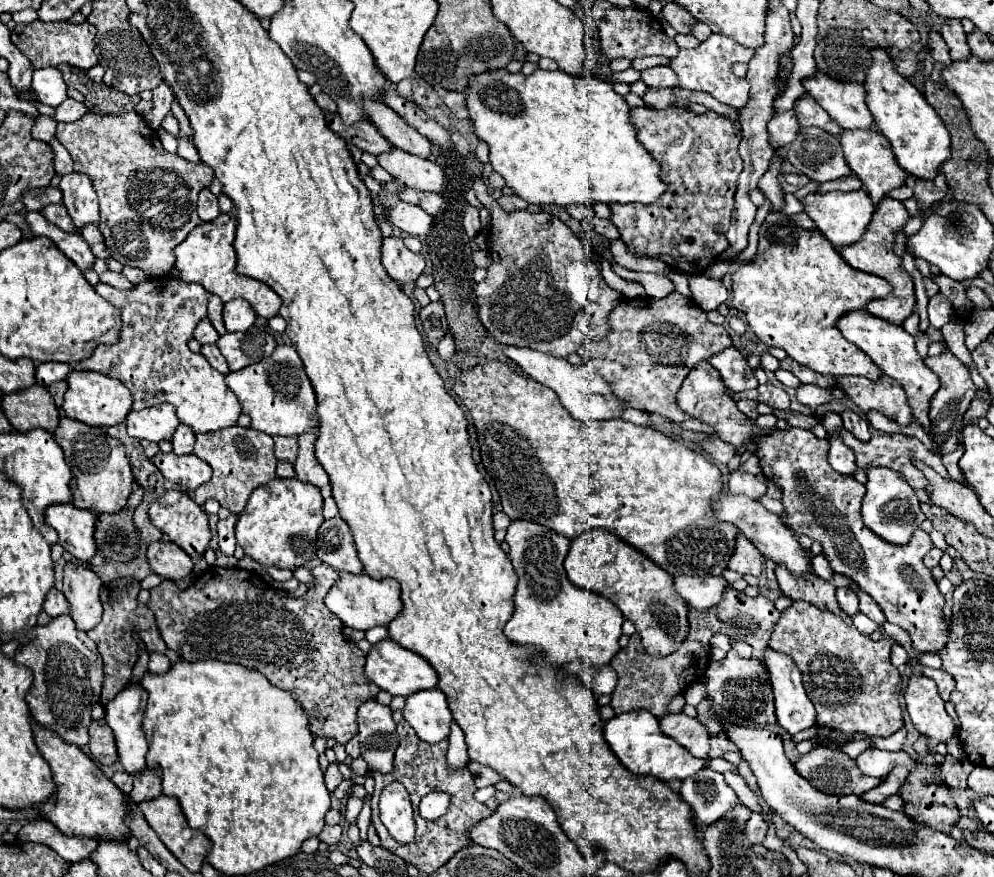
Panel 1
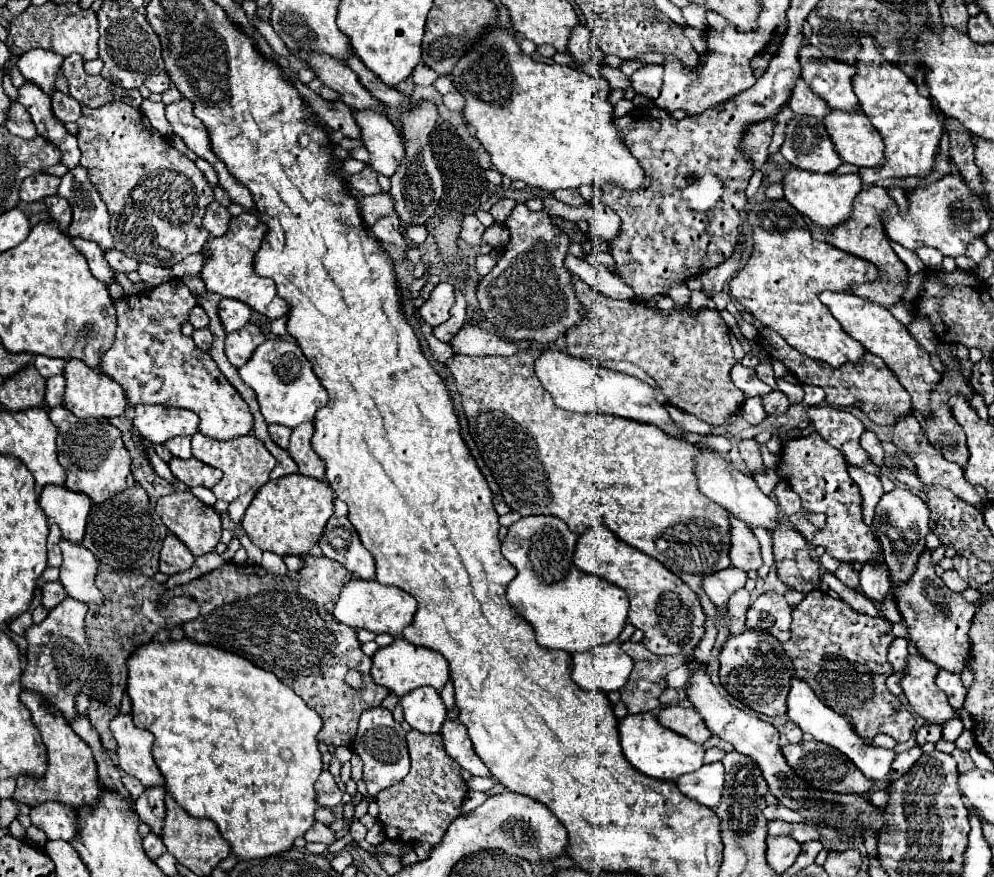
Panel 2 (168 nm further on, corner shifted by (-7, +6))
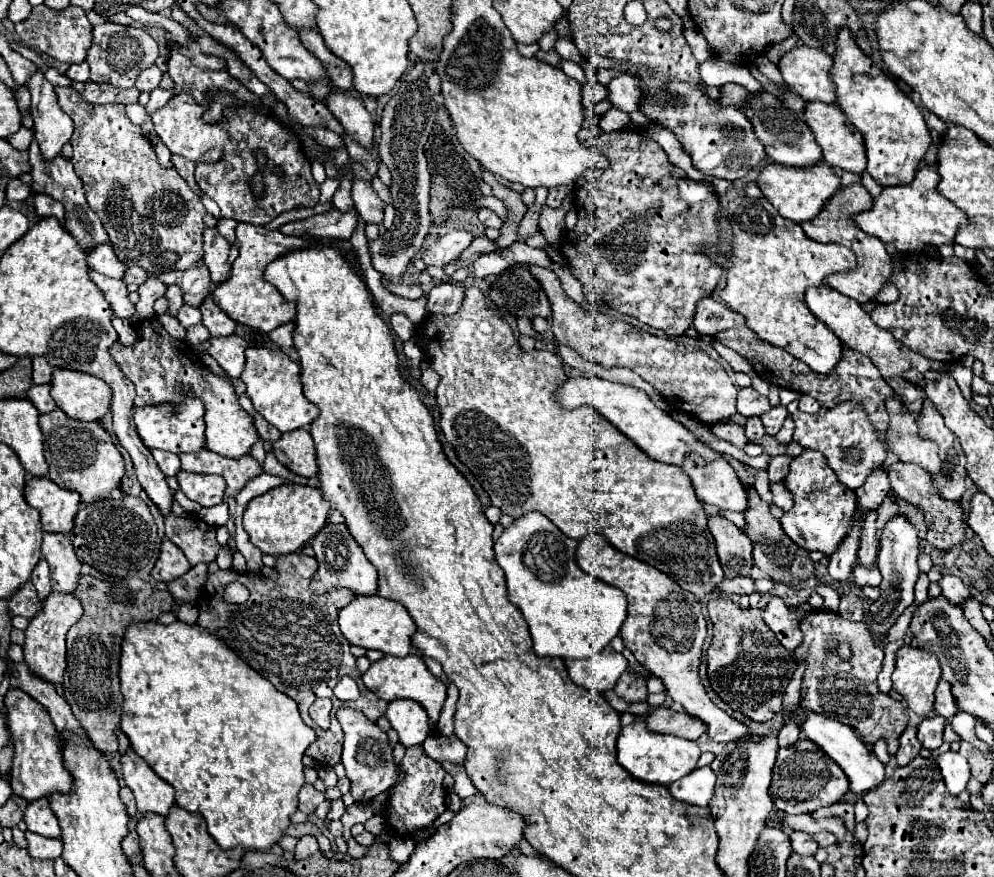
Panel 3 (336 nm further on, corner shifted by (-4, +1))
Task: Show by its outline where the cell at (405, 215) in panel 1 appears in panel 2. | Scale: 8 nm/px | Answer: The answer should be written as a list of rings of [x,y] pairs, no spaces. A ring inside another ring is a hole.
[[[374,194],[374,196],[362,196],[358,200],[358,210],[360,210],[360,216],[364,220],[364,226],[370,228],[380,216],[388,214],[388,212],[394,212],[394,206],[392,206],[392,196],[390,194]]]

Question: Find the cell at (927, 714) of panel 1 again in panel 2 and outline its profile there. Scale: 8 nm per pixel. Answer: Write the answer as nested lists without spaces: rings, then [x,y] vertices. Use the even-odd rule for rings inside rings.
[[[908,656],[900,688],[906,694],[912,710],[930,724],[944,724],[954,718],[954,710],[946,700],[946,694],[936,686],[938,666],[924,656]]]

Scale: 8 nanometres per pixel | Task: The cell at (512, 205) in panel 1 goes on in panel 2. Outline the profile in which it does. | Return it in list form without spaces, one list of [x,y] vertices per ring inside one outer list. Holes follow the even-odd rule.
[[[502,198],[502,200],[498,200],[492,208],[490,208],[490,214],[492,214],[492,218],[498,222],[498,224],[502,224],[506,218],[508,218],[508,214],[512,212],[512,208],[516,206],[516,202],[514,200],[508,200],[508,198]]]

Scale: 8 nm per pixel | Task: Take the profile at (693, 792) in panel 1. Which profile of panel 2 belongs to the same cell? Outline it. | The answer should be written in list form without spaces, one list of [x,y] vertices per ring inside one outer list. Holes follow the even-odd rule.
[[[722,762],[704,764],[700,770],[680,776],[676,786],[690,800],[714,808],[720,802],[724,790],[724,766]]]

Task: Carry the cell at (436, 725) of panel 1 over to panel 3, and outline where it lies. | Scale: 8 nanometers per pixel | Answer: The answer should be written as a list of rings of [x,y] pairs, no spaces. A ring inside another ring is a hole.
[[[411,699],[391,701],[385,717],[389,719],[391,727],[397,731],[399,741],[405,747],[421,745],[429,737],[429,731],[431,731],[429,715],[417,701],[411,701]]]

